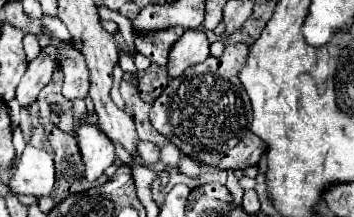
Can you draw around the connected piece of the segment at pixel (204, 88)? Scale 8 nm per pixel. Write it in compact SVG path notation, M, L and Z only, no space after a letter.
M227 44L221 58L207 58L205 62L189 66L189 70L185 70L181 76L173 78L169 82L169 86L163 90L163 94L151 106L149 120L151 120L153 128L159 134L163 134L167 140L171 140L171 144L175 144L185 156L189 156L197 162L211 164L221 170L243 170L247 166L257 166L259 158L265 152L265 146L249 130L249 122L253 118L251 106L249 106L249 98L245 96L245 90L237 78L239 68L245 64L247 54L249 54L247 44Z

